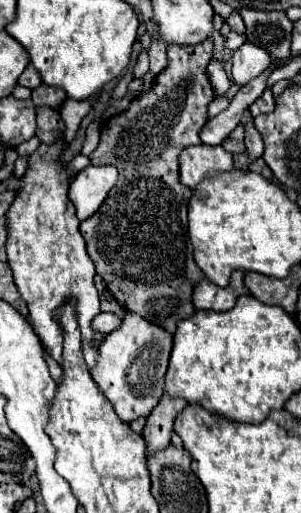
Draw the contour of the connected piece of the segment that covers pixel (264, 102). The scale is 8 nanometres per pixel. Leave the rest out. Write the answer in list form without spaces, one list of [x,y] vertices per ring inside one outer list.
[[[265,89],[263,95],[249,107],[249,111],[251,111],[253,117],[257,117],[257,115],[261,115],[261,113],[271,113],[273,107],[275,107],[275,103],[273,103],[273,93],[271,93],[271,89]]]

